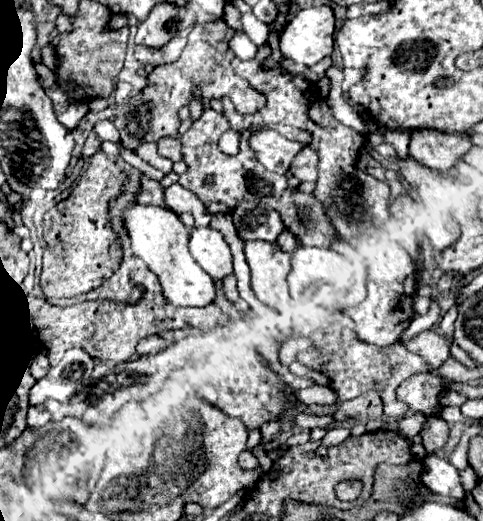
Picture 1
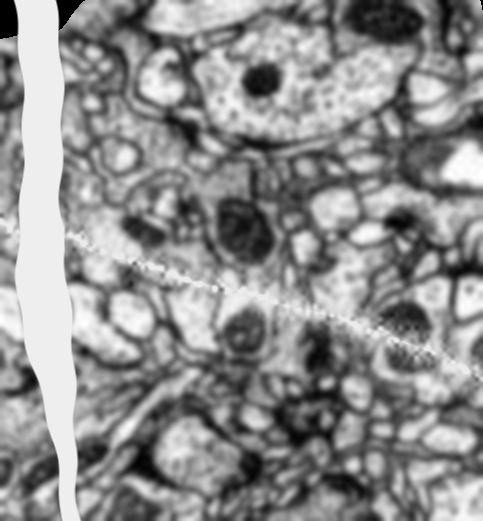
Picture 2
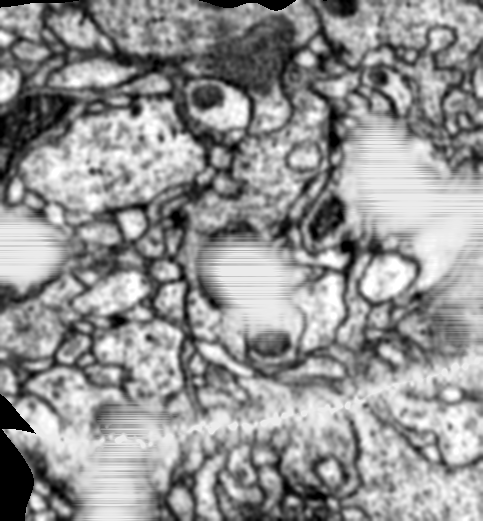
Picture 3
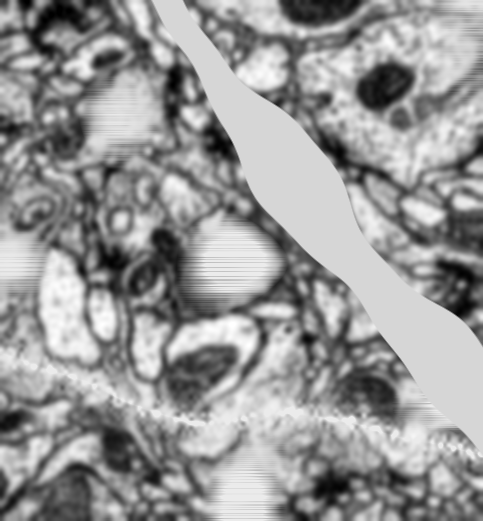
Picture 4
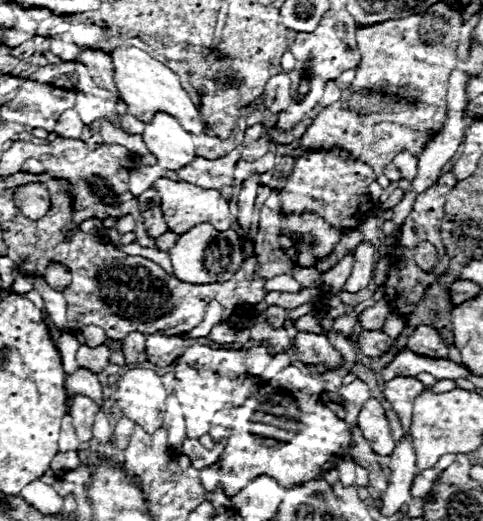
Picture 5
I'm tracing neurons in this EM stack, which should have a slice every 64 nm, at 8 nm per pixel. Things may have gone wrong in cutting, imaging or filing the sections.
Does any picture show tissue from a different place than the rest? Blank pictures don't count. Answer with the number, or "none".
none

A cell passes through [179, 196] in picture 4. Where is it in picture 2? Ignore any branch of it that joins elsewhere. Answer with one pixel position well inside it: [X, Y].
[168, 204]

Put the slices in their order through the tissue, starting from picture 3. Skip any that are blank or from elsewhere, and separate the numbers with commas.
3, 5, 2, 1, 4

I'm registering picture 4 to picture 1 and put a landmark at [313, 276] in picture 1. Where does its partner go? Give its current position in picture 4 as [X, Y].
[192, 338]

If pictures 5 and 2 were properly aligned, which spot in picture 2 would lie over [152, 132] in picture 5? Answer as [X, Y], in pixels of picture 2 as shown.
[108, 295]

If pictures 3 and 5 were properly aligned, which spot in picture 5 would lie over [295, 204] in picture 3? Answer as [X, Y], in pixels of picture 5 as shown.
[78, 214]

